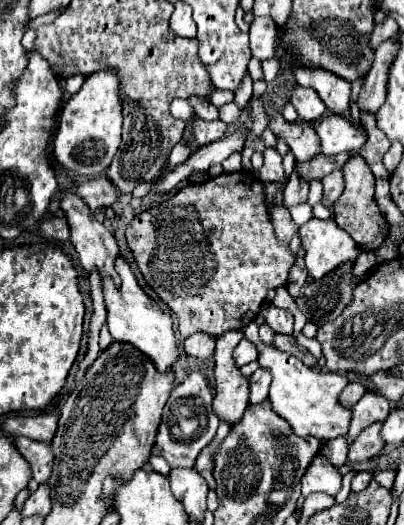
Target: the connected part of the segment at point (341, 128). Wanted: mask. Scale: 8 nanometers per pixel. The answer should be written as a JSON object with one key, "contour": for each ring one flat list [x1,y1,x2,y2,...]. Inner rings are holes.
{"contour":[[328,115,316,125,320,147,324,155,338,155,342,151,356,153,368,139,360,125,354,125,344,115]]}

